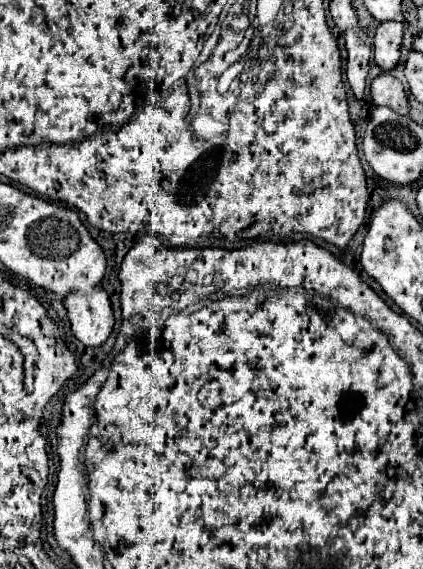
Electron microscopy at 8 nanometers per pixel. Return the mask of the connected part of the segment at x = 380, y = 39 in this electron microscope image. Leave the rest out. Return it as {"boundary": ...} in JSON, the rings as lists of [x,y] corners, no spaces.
{"boundary":[[[384,20],[384,22],[378,24],[376,34],[374,34],[374,62],[382,70],[396,68],[396,64],[400,60],[402,34],[404,34],[402,22]]]}

